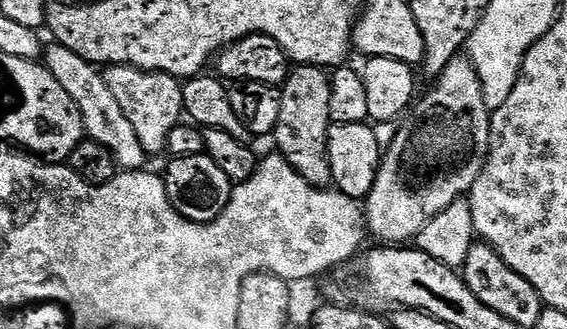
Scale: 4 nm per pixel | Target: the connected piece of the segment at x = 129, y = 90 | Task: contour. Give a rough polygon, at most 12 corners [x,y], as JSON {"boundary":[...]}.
{"boundary":[[126,64],[108,90],[147,157],[163,155],[183,123],[179,77]]}

